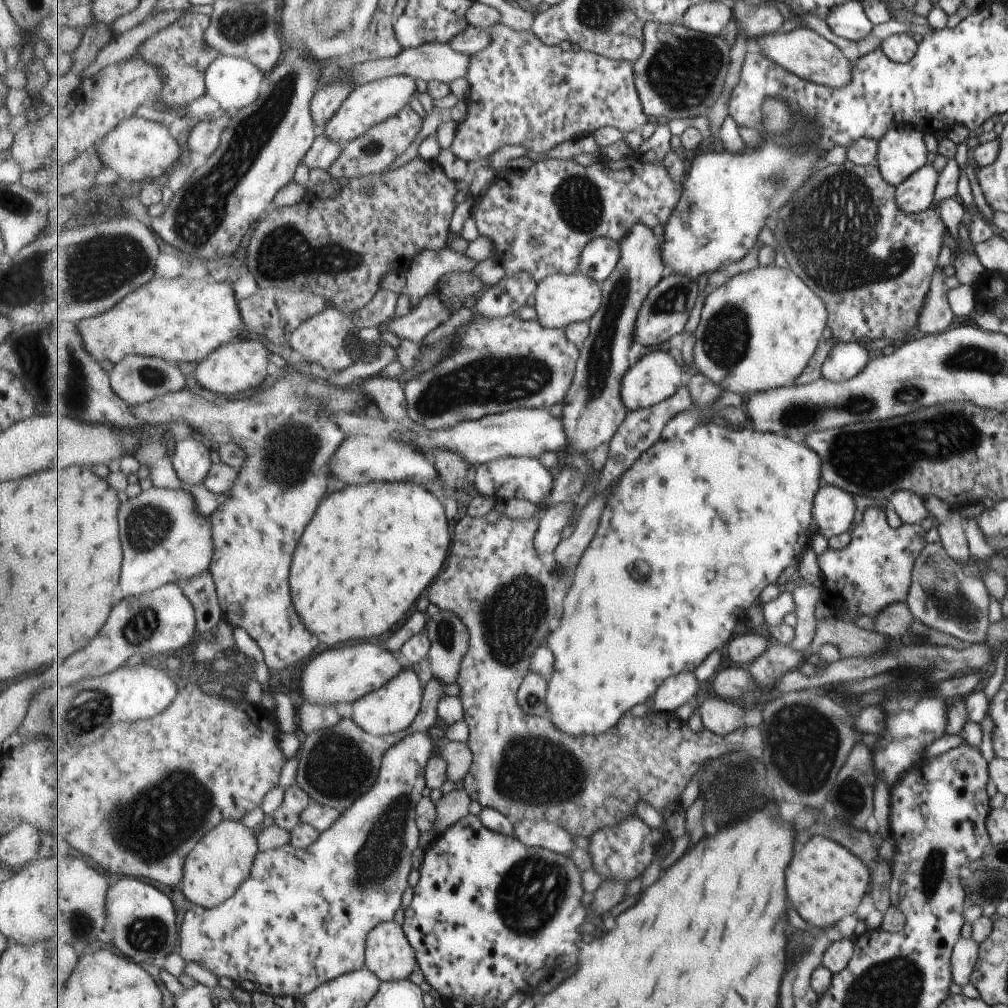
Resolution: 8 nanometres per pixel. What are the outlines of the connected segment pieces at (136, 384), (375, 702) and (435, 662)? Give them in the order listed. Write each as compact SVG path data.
M129 355L121 362L114 364L110 373L110 381L115 392L131 407L155 400L166 394L178 393L186 389L187 378L178 365L159 357L147 355Z
M410 666L406 667L386 685L355 702L352 718L360 727L375 736L384 737L403 733L414 724L414 720L422 709L424 689L413 669Z
M440 609L440 611L428 619L425 632L432 640L429 662L433 677L440 678L445 684L456 682L461 670L463 657L470 649L470 630L463 619L454 612Z

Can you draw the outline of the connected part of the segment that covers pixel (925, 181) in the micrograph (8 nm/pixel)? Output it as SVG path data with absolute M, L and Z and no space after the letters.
M923 165L894 187L894 203L906 215L912 215L930 208L932 194L938 173L931 165Z

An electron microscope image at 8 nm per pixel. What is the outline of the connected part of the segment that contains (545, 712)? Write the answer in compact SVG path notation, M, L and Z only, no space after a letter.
M530 671L518 692L518 703L528 715L541 718L552 716L548 705L549 680Z

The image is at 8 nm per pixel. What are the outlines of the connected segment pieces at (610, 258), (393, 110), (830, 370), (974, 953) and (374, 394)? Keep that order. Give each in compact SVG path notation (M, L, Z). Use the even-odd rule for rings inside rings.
M601 237L591 241L582 254L578 272L603 283L614 273L619 264L620 248L616 240Z
M397 75L358 86L350 92L335 116L320 131L344 147L363 136L373 126L401 113L417 92L417 80L411 75Z
M857 342L835 344L819 366L820 377L834 383L850 380L862 372L870 356Z
M959 937L950 954L951 980L959 986L970 982L970 974L978 960L978 944L971 939Z
M369 377L362 382L361 386L387 419L403 420L408 416L406 392L397 379Z

